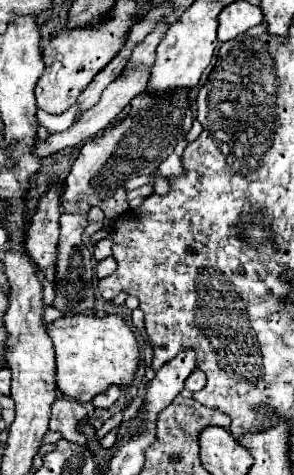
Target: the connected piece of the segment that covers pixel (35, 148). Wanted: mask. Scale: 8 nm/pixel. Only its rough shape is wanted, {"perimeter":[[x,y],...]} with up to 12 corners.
{"perimeter":[[128,70],[68,130],[32,144],[36,158],[84,144],[114,122],[150,72]]}

